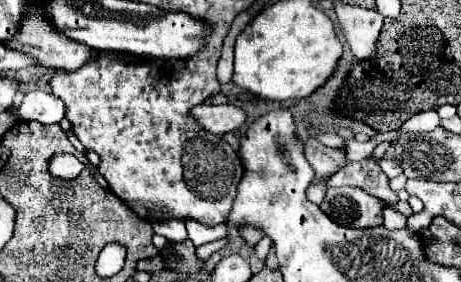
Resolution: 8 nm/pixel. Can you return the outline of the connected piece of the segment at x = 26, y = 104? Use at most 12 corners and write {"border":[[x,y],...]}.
{"border":[[30,91],[18,105],[20,121],[52,125],[64,105],[46,91]]}

